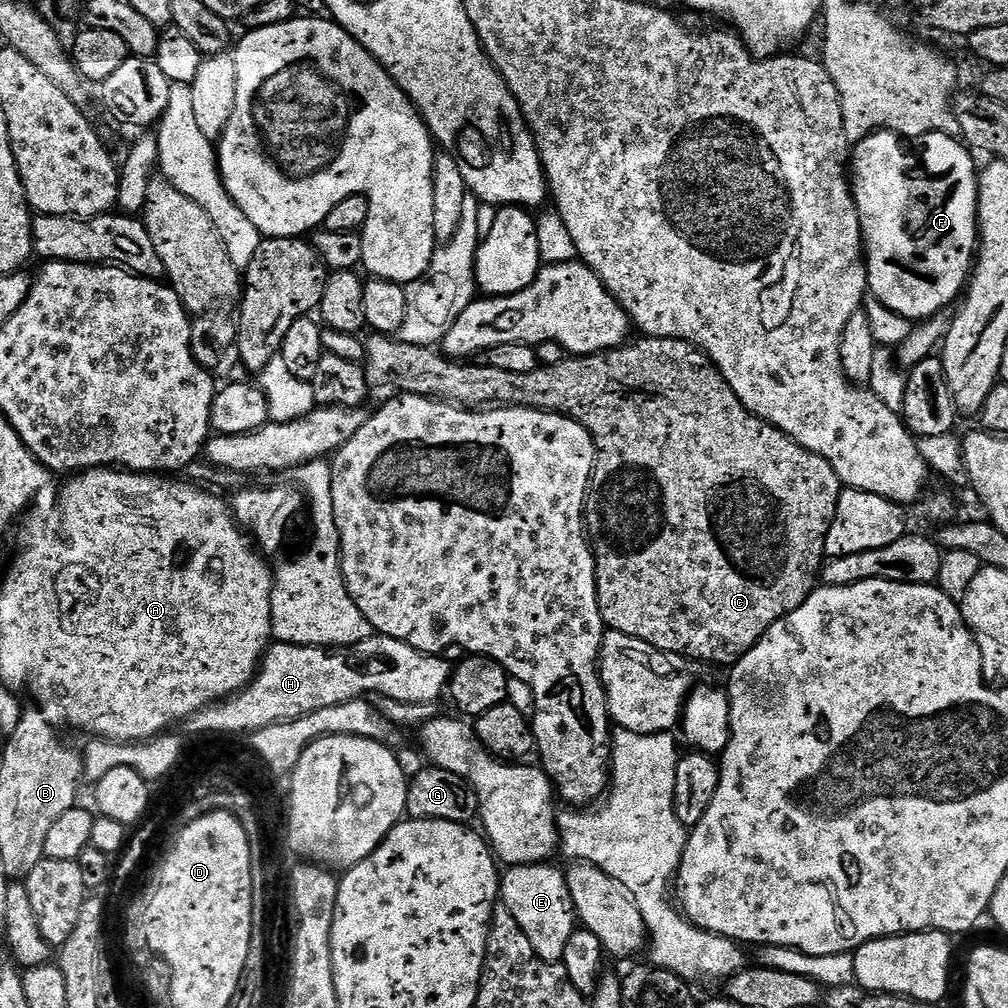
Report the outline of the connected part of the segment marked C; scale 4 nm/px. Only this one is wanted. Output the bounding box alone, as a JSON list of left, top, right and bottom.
[362,334,842,666]

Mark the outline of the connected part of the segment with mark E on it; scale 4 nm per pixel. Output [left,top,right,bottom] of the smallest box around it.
[499,863,578,964]

